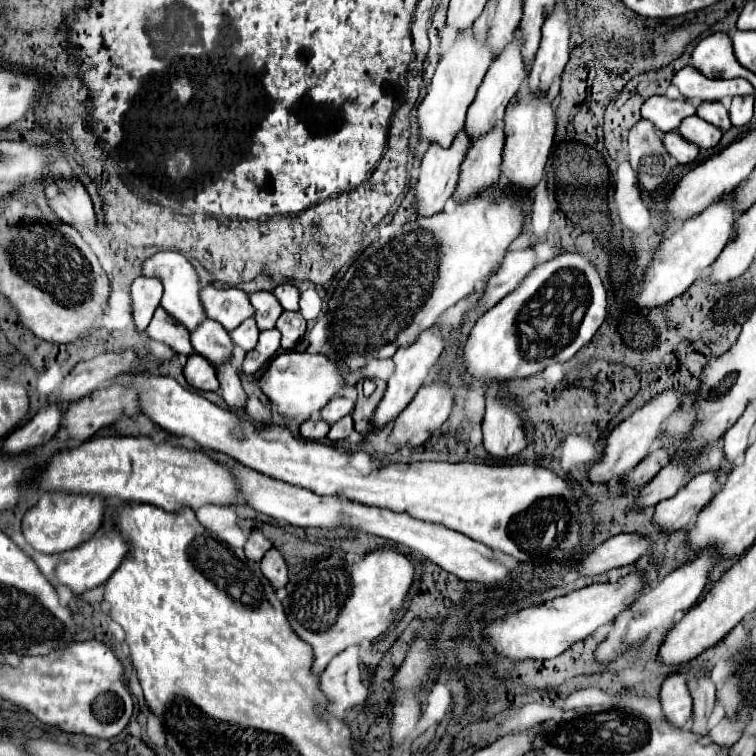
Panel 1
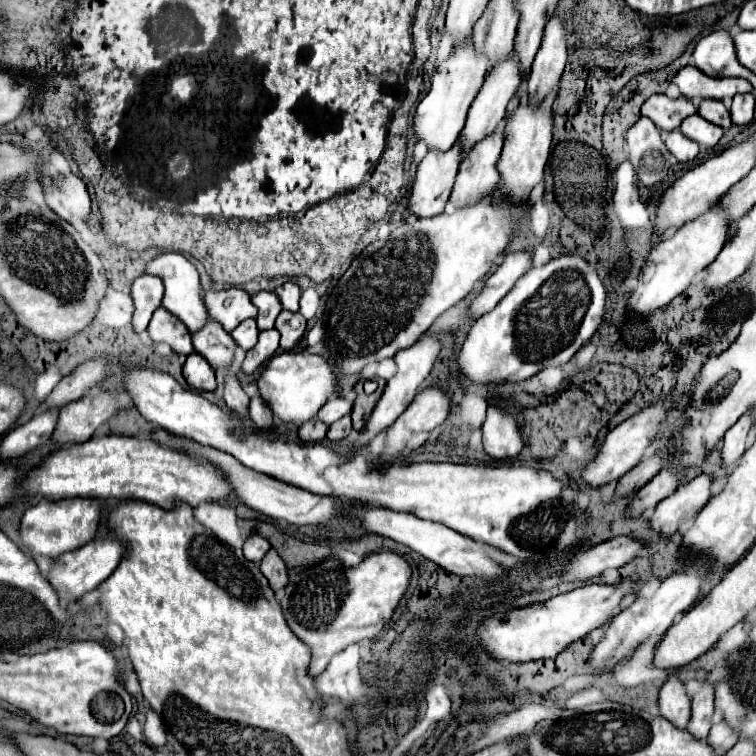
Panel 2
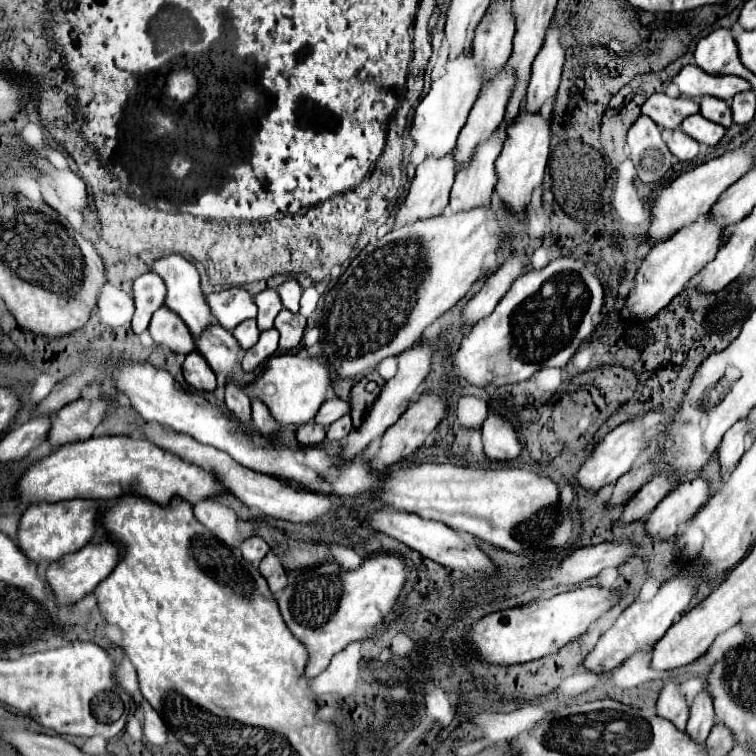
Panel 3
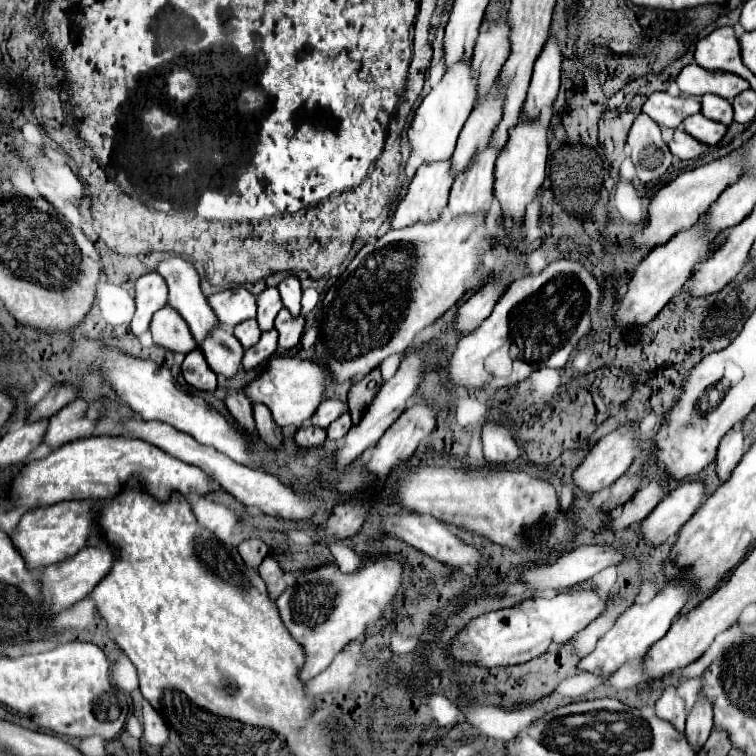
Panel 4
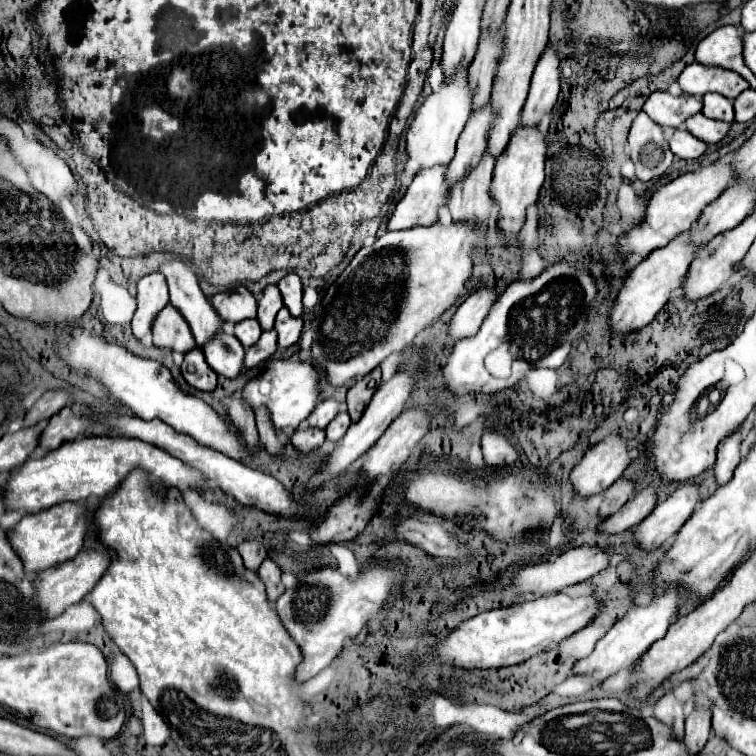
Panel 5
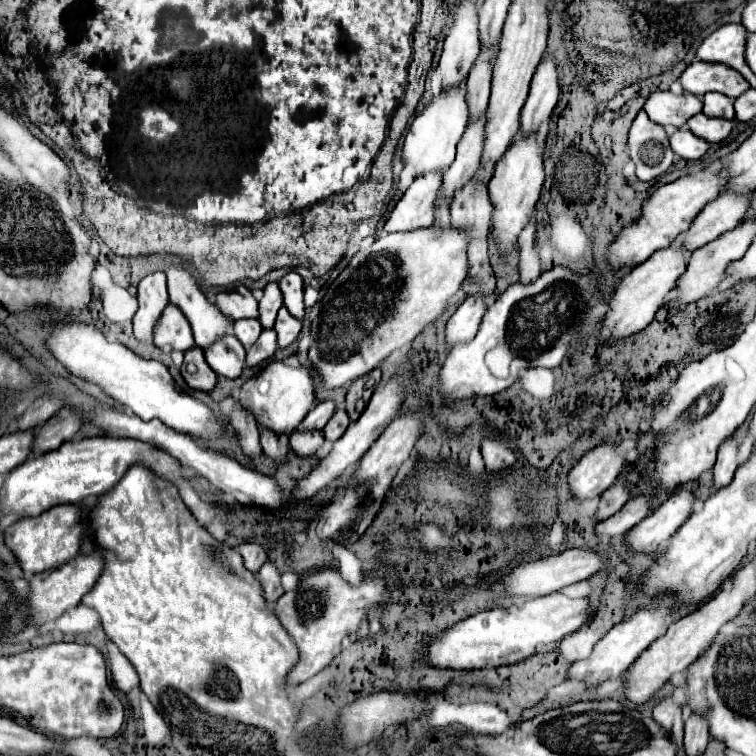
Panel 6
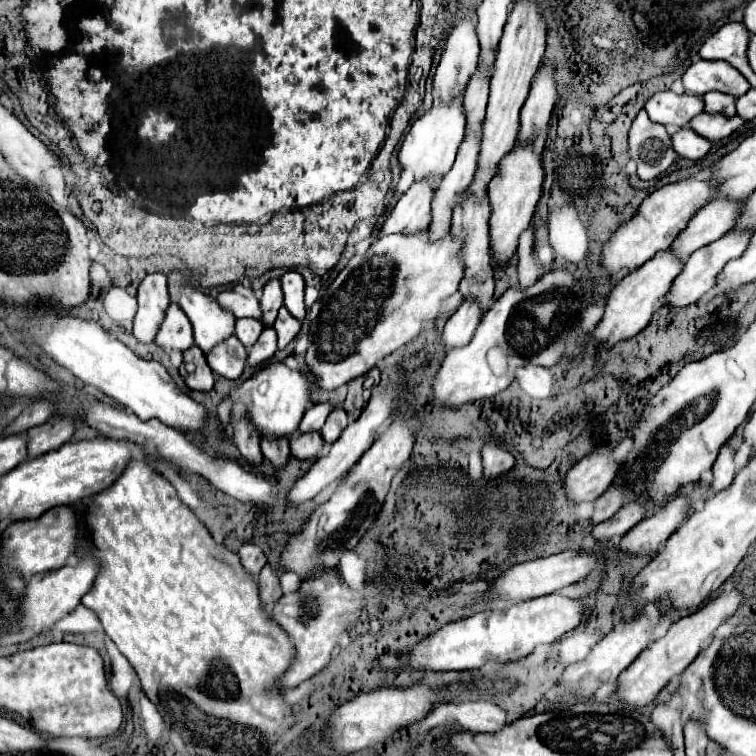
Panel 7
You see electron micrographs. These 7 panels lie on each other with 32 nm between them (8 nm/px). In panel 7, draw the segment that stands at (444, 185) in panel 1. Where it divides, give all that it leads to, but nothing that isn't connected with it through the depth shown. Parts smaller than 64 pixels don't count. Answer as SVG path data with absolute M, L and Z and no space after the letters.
M426 180L416 182L410 186L410 190L398 200L390 216L380 228L380 234L416 234L428 228L430 224L430 202L434 198L438 182Z

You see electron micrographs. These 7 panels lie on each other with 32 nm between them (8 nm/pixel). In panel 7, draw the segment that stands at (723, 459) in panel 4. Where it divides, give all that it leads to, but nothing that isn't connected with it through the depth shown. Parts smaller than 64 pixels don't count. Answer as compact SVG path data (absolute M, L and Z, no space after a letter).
M724 444L724 448L720 450L718 460L712 466L712 474L714 474L714 480L710 484L712 494L718 494L732 484L732 480L734 480L734 452L730 450L728 444Z

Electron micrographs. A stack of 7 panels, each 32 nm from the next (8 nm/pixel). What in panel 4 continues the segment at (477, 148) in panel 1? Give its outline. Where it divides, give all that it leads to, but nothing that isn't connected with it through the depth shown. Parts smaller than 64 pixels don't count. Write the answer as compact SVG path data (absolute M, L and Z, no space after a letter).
M488 144L478 160L460 176L456 176L454 186L450 190L448 208L452 216L482 212L488 214L492 206L492 184L494 184L494 162L498 150Z

